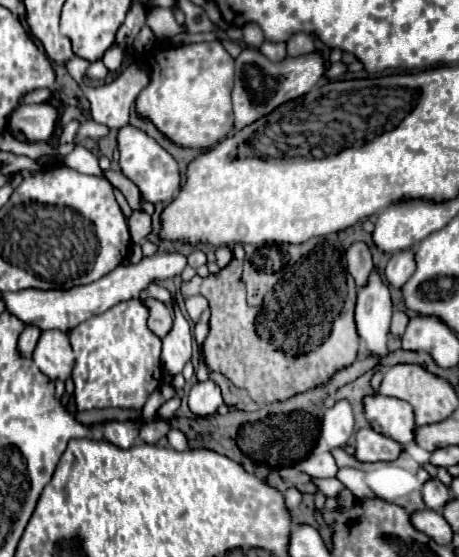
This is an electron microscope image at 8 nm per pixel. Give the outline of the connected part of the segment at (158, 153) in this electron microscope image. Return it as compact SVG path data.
M125 126L121 136L117 136L117 146L121 148L119 166L123 168L123 174L133 180L141 196L149 202L169 202L173 198L173 192L181 186L181 174L175 158L161 148L151 136L147 136L143 130L137 130L133 126Z

